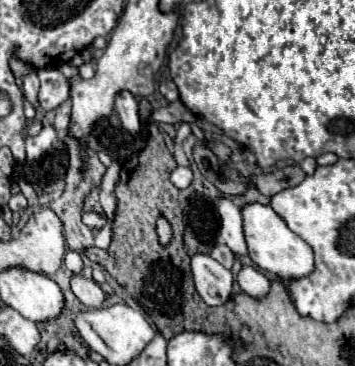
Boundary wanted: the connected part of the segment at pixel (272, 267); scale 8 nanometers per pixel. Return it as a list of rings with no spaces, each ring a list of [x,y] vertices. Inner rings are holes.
[[[247,203],[241,209],[241,215],[243,215],[243,233],[247,241],[247,251],[259,269],[281,279],[303,277],[305,273],[313,271],[313,249],[297,233],[293,233],[269,205]]]

